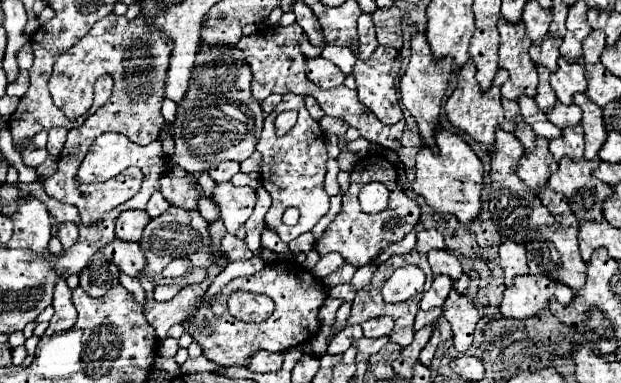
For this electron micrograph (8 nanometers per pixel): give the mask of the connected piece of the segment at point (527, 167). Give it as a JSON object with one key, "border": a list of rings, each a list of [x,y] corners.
{"border":[[[537,137],[535,141],[535,151],[525,153],[519,163],[517,163],[517,175],[521,177],[521,181],[525,185],[529,185],[529,189],[533,189],[537,193],[539,187],[547,185],[547,179],[553,171],[557,171],[557,161],[553,159],[553,155],[549,153],[547,147],[549,141],[545,141],[545,137]]]}

